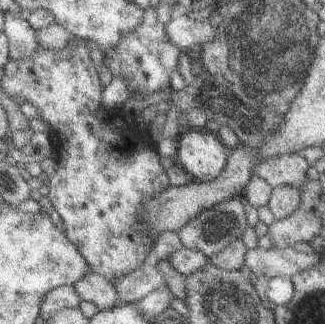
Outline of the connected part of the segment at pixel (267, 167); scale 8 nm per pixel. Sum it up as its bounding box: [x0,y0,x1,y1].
[254,154,309,188]

